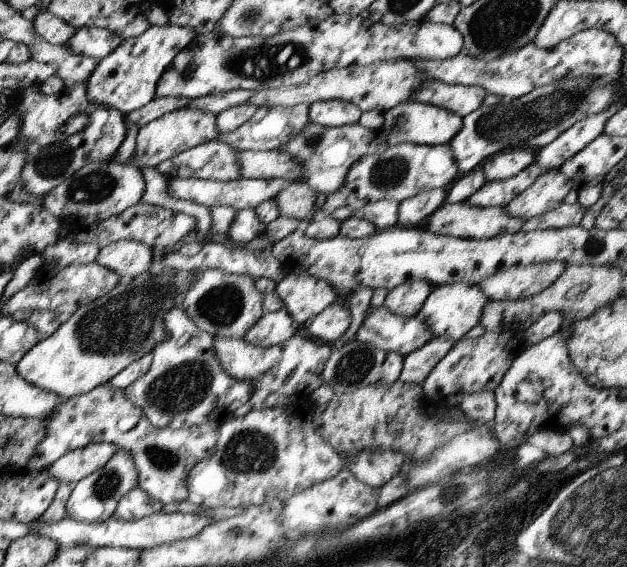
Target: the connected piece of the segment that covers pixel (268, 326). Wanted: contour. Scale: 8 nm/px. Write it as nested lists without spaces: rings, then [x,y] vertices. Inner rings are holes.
[[[283,307],[261,315],[243,339],[255,347],[268,348],[283,343],[293,335],[295,324]]]

